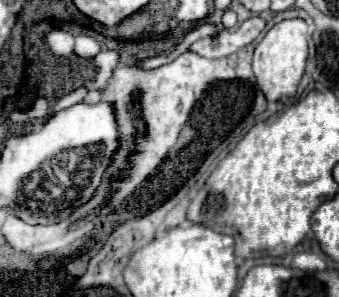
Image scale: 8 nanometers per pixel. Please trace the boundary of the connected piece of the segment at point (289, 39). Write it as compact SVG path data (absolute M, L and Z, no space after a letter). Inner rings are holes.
M282 20L266 32L254 50L254 76L266 100L276 102L282 96L294 96L304 74L308 58L308 24L304 20Z

